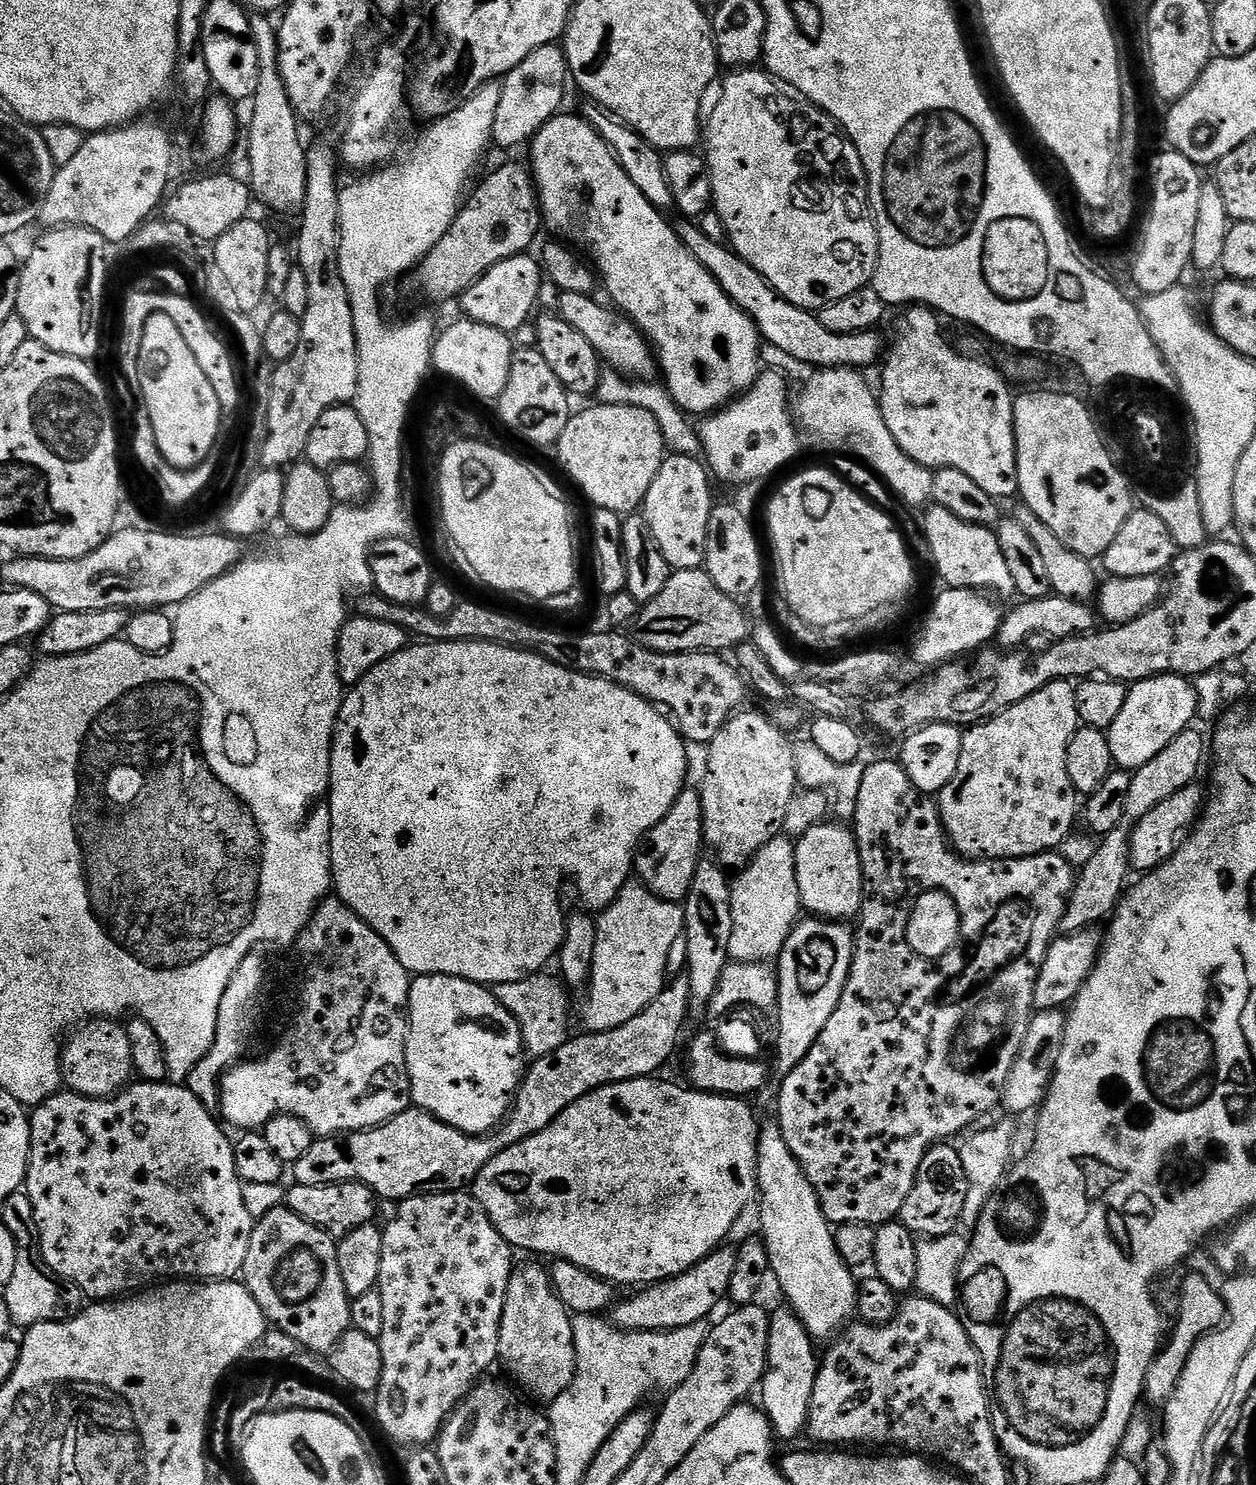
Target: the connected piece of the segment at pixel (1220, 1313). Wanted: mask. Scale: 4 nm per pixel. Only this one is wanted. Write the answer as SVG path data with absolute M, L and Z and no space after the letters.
M1188 1276L1180 1284L1180 1301L1176 1304L1176 1325L1171 1325L1170 1335L1166 1343L1156 1355L1148 1377L1144 1383L1144 1391L1147 1399L1166 1402L1178 1386L1178 1378L1182 1378L1182 1370L1186 1366L1186 1358L1190 1358L1190 1350L1208 1332L1215 1332L1225 1323L1223 1295L1204 1276Z

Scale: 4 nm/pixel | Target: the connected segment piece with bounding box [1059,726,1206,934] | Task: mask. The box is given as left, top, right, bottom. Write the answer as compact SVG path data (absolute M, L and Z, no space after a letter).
M1189 726L1162 750L1146 766L1135 769L1132 772L1130 782L1130 795L1126 798L1126 814L1124 821L1118 826L1118 830L1110 830L1099 841L1096 853L1084 864L1084 869L1079 869L1076 877L1076 885L1072 887L1072 897L1068 899L1068 909L1064 911L1064 917L1059 926L1059 931L1064 934L1074 932L1087 932L1095 929L1099 920L1107 921L1116 911L1116 905L1120 897L1126 891L1129 883L1130 865L1128 855L1130 854L1130 838L1132 837L1132 826L1139 822L1145 814L1150 814L1158 802L1166 802L1170 794L1178 794L1187 784L1193 783L1200 772L1200 763L1206 760L1206 736L1196 729L1196 726Z

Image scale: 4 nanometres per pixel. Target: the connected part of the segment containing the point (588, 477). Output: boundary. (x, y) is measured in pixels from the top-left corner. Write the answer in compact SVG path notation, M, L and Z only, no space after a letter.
M593 403L593 408L573 411L566 430L556 439L554 451L564 472L584 491L596 508L632 514L643 505L662 466L666 449L662 426L650 410L629 404Z

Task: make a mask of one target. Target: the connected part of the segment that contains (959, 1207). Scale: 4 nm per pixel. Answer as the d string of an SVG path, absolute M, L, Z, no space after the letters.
M948 1142L932 1147L922 1158L918 1174L898 1220L920 1238L933 1238L955 1233L961 1227L963 1207L968 1190L966 1172L959 1151Z

